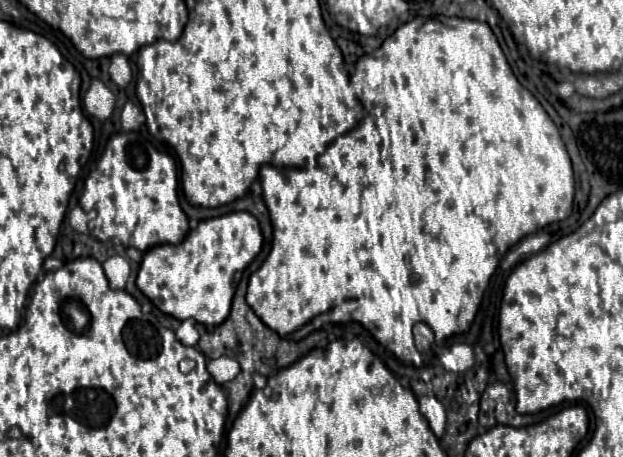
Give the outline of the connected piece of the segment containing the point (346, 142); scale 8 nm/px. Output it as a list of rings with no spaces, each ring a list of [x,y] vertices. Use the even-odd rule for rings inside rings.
[[[434,16],[422,22],[414,18],[402,24],[394,34],[390,34],[380,48],[370,54],[364,54],[356,62],[356,70],[350,76],[350,86],[356,90],[358,100],[366,108],[364,120],[350,132],[338,136],[322,154],[316,168],[276,168],[264,164],[260,168],[262,196],[272,220],[272,250],[266,256],[264,264],[252,272],[248,282],[246,302],[262,318],[266,326],[276,330],[282,338],[300,341],[319,330],[324,324],[359,322],[372,332],[372,336],[388,350],[392,350],[402,362],[412,366],[422,366],[424,356],[416,350],[412,338],[412,326],[416,322],[426,322],[434,330],[434,342],[444,344],[446,336],[466,332],[476,316],[476,310],[482,302],[484,290],[490,282],[490,276],[498,268],[500,252],[498,246],[506,250],[516,244],[520,238],[544,228],[550,222],[564,220],[572,212],[574,198],[574,172],[572,162],[566,152],[566,146],[560,138],[560,132],[552,118],[546,114],[542,104],[516,80],[494,32],[486,22],[468,20],[468,18],[448,18]],[[412,274],[420,276],[418,284],[410,282]]]

